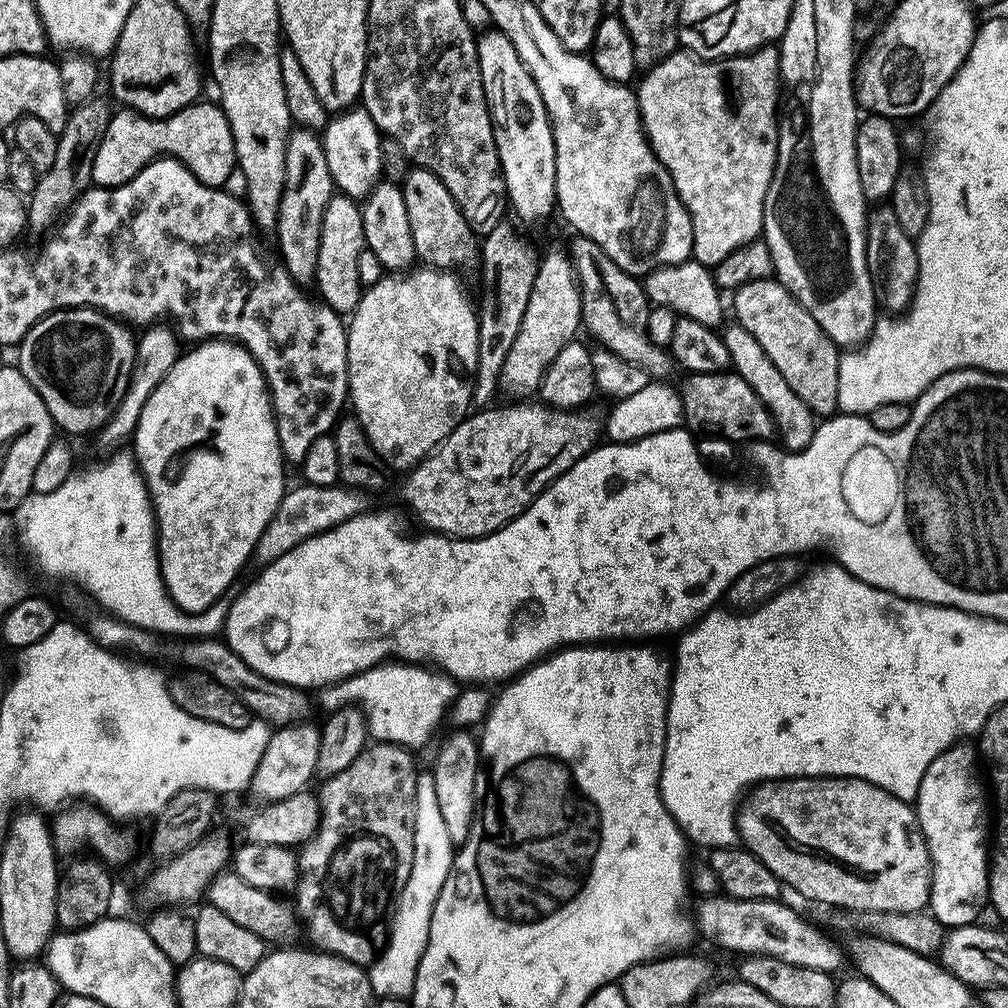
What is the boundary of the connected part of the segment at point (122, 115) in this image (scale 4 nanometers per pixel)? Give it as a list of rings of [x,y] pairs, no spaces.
[[[197,102],[178,110],[173,116],[159,118],[144,116],[141,112],[131,110],[120,110],[117,116],[115,113],[109,119],[94,154],[93,185],[116,188],[128,180],[133,180],[145,166],[161,158],[180,161],[207,188],[223,189],[232,172],[234,176],[238,165],[232,131],[219,103]]]

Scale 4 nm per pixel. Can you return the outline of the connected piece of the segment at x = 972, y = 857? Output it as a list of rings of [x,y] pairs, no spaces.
[[[968,742],[953,744],[922,774],[922,782],[918,786],[918,794],[914,801],[916,821],[920,823],[920,829],[924,835],[924,841],[928,847],[928,859],[930,861],[930,891],[928,904],[931,915],[937,922],[949,929],[961,928],[967,924],[977,923],[980,907],[989,903],[988,899],[988,862],[989,853],[986,851],[986,832],[984,836],[984,796],[986,800],[986,788],[975,776],[975,764],[978,764],[978,752]]]

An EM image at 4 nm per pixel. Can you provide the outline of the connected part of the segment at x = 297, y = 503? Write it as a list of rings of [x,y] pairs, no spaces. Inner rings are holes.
[[[309,484],[301,485],[294,489],[291,487],[285,493],[279,504],[279,510],[258,538],[254,551],[254,560],[257,560],[257,565],[271,564],[273,560],[296,548],[304,540],[317,536],[319,532],[329,532],[331,528],[337,528],[342,522],[361,515],[361,497],[355,491],[343,486],[315,488]]]

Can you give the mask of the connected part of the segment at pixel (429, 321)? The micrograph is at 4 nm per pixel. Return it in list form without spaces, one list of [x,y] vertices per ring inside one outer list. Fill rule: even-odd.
[[[424,266],[421,272],[413,271],[411,274],[388,274],[377,284],[371,285],[361,295],[356,311],[351,313],[350,323],[347,325],[348,333],[348,396],[350,397],[350,408],[353,408],[355,419],[359,420],[364,427],[366,438],[374,446],[374,450],[384,459],[389,469],[405,468],[411,470],[422,460],[427,460],[448,437],[460,421],[469,415],[468,403],[472,400],[474,385],[476,382],[476,363],[478,362],[478,338],[480,337],[480,326],[478,323],[478,312],[468,305],[464,292],[451,280],[449,273],[437,270],[431,266]]]

